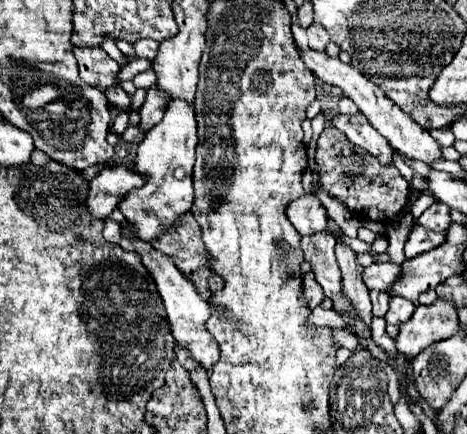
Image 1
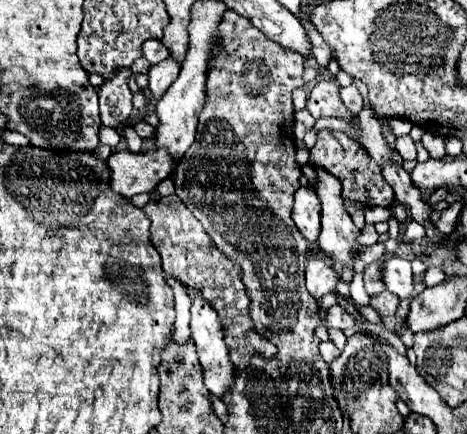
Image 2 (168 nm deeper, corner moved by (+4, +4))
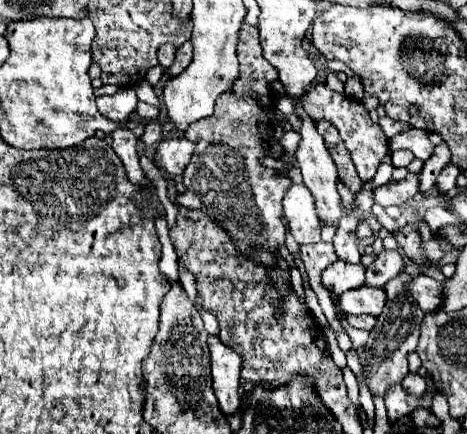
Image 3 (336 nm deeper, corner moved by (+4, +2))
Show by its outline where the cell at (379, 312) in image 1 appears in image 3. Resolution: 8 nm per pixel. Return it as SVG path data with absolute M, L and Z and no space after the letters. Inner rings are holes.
M382 250L376 260L366 268L366 284L382 288L388 280L396 278L400 268L404 266L398 250Z

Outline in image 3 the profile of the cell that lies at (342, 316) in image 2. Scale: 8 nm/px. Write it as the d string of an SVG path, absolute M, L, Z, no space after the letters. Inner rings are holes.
M346 314L346 322L354 328L362 328L362 330L372 330L374 324L376 324L376 318L374 316L368 316L368 314L360 314L360 316L352 316L352 314Z

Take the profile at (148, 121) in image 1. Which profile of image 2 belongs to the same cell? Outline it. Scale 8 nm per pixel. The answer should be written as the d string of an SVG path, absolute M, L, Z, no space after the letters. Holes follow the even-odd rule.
M166 58L160 64L154 64L148 72L148 80L150 80L150 94L154 98L162 98L162 94L168 90L168 86L178 78L180 74L180 64L176 64L176 60Z

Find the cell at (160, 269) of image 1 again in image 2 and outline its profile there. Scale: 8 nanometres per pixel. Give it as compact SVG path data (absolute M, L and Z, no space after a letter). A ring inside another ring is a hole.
M186 288L186 292L192 298L192 320L190 320L190 330L192 330L192 340L196 344L198 358L204 366L204 384L214 394L216 398L224 398L224 394L232 388L234 384L234 366L230 362L230 352L224 340L224 330L222 330L222 320L214 312L214 308L200 296L198 290Z

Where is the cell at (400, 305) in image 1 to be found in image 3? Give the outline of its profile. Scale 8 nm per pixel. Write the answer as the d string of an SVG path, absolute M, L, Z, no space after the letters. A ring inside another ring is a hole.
M360 286L354 290L346 290L340 296L340 304L346 314L378 316L386 306L386 292L382 288Z

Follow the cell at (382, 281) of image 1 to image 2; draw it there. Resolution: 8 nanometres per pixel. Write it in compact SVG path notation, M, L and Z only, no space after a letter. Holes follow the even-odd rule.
M390 258L382 270L382 280L386 284L386 290L394 292L398 298L410 298L414 292L412 268L404 258Z

